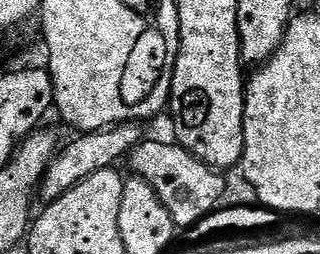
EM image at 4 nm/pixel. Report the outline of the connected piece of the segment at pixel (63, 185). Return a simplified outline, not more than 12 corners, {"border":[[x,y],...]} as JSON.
{"border":[[142,123],[76,135],[39,187],[51,203],[146,141]]}

